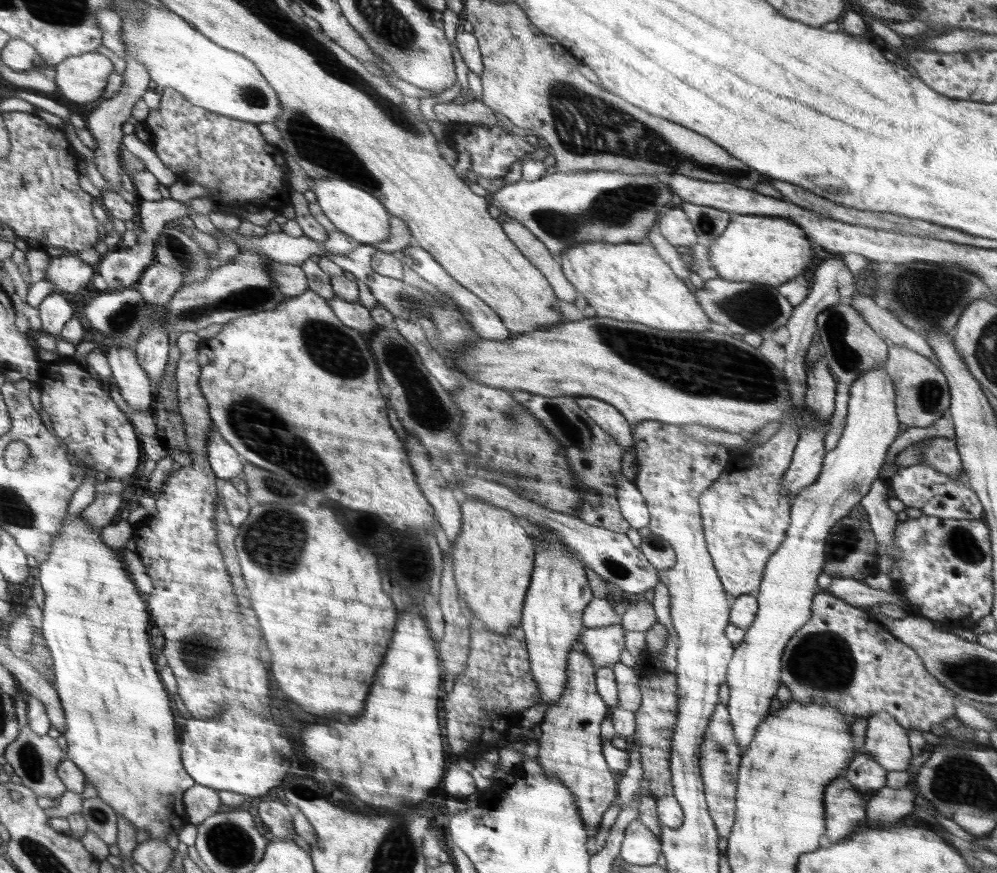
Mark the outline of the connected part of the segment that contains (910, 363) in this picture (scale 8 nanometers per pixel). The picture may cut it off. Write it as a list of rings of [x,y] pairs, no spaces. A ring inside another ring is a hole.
[[[892,346],[888,350],[886,373],[896,386],[896,406],[898,416],[904,427],[928,428],[942,416],[942,412],[952,403],[952,394],[948,392],[946,378],[937,365],[913,349]]]

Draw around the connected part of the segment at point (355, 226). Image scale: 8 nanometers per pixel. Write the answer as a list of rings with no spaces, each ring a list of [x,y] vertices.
[[[313,179],[315,181],[311,189],[317,196],[318,206],[339,231],[355,238],[362,245],[382,243],[390,238],[392,216],[385,205],[368,190],[358,189],[357,185],[345,180]]]

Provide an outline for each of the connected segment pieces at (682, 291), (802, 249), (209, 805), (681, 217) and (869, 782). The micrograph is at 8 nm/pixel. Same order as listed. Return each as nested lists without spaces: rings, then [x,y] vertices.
[[[650,242],[642,244],[580,244],[569,246],[562,254],[560,266],[565,277],[582,292],[588,304],[600,316],[640,322],[652,328],[672,332],[704,332],[710,319],[686,288],[668,268],[669,263],[658,256]]]
[[[732,215],[726,230],[709,246],[709,259],[718,277],[739,283],[779,287],[812,264],[810,240],[793,221],[770,216]]]
[[[196,783],[196,786],[186,793],[185,804],[191,823],[200,826],[220,813],[223,800],[218,790]]]
[[[673,206],[659,220],[658,230],[670,244],[677,246],[692,246],[697,242],[693,224],[681,206]]]
[[[865,752],[854,757],[845,778],[864,792],[871,793],[887,786],[887,770]]]

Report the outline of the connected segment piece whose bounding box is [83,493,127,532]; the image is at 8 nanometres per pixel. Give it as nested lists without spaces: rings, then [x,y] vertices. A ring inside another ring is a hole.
[[[97,493],[96,502],[83,512],[83,516],[98,532],[104,532],[104,528],[114,524],[114,516],[124,504],[127,504],[127,501],[122,497],[122,493]]]

